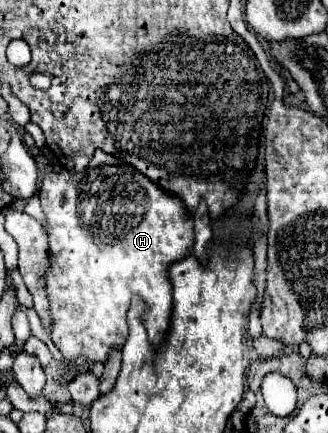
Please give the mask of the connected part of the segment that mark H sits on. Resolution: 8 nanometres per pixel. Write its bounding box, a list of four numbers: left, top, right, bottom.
[39,150,193,362]

